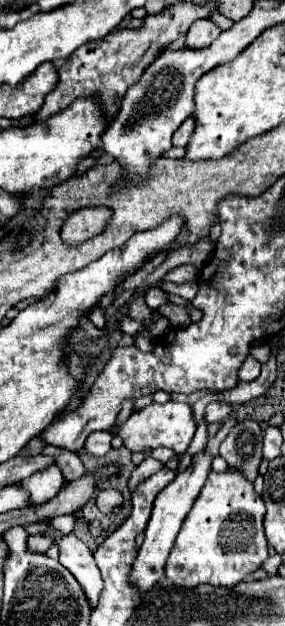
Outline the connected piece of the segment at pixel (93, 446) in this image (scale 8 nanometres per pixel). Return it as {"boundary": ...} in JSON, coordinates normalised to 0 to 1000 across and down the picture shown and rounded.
{"boundary":[[[326,690],[312,703],[298,706],[298,719],[319,728],[368,728],[389,719],[389,693],[382,690]]]}

